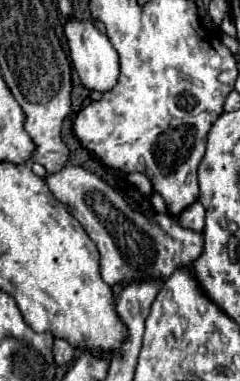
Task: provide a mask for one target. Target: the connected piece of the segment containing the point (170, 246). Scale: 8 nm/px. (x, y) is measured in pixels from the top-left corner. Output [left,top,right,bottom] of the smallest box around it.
[46,166,204,286]

